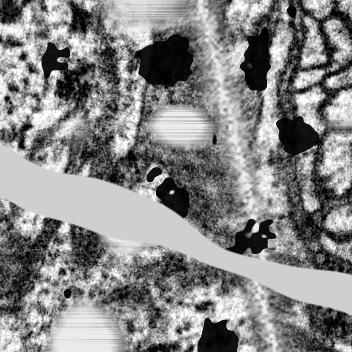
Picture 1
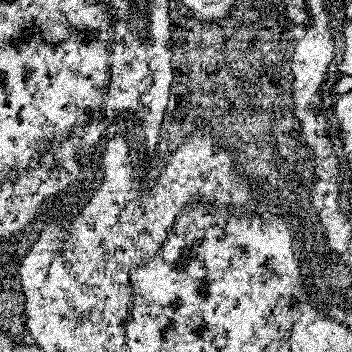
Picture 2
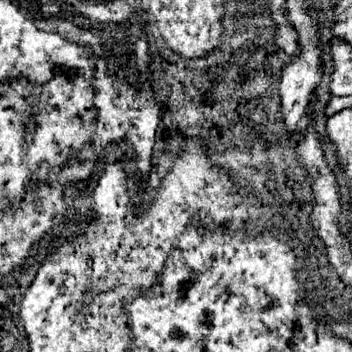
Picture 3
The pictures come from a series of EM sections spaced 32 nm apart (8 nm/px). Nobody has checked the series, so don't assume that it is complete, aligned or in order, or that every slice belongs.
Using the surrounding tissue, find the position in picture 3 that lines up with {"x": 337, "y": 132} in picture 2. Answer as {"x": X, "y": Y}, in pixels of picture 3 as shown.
{"x": 327, "y": 154}

